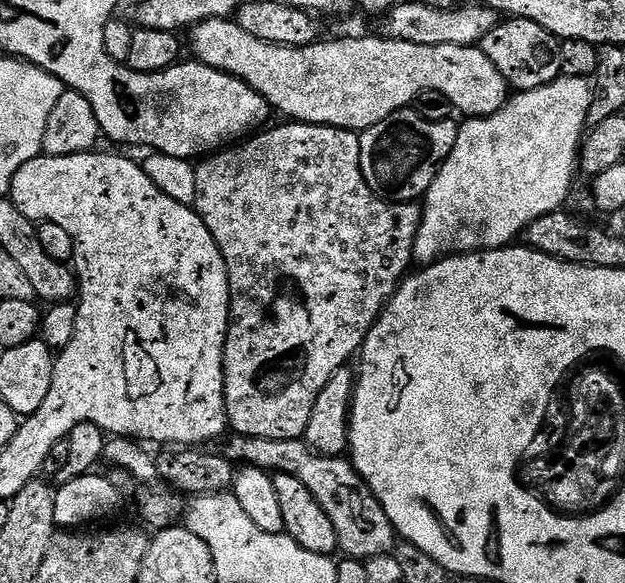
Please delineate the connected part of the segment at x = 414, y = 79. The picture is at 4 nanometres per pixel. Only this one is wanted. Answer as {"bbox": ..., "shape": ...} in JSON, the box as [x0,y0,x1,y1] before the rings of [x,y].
{"bbox":[188,18,511,131],"shape":[[[233,18],[213,19],[197,23],[189,28],[188,51],[195,60],[212,69],[220,69],[232,77],[247,83],[256,93],[266,98],[275,112],[290,121],[315,123],[321,127],[343,127],[346,131],[366,131],[372,125],[384,121],[392,113],[409,108],[420,93],[435,91],[444,93],[452,101],[455,112],[466,117],[491,115],[506,104],[511,87],[506,84],[500,69],[488,61],[481,46],[460,45],[412,45],[408,41],[396,41],[385,37],[378,39],[334,39],[331,43],[315,41],[307,47],[281,47],[268,41],[260,41],[240,29]]]}

